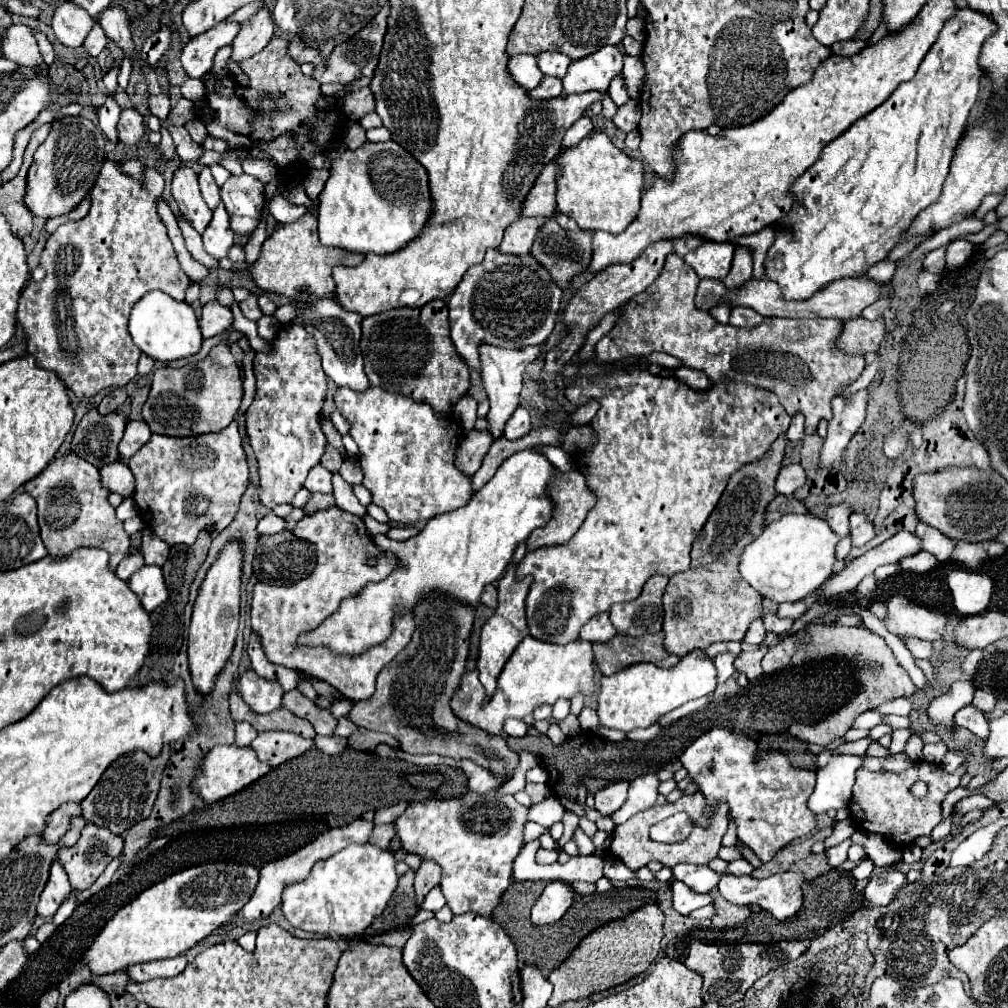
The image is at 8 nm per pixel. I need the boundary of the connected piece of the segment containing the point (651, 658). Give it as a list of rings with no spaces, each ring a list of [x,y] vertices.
[[[616,634],[612,642],[594,644],[596,666],[604,676],[610,676],[630,664],[636,662],[652,662],[658,668],[672,668],[678,664],[680,656],[668,654],[664,648],[664,634],[644,634],[644,636],[628,636]]]

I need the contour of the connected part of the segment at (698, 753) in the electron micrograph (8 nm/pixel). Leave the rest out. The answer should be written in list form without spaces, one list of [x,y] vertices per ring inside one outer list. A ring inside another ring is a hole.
[[[712,728],[680,754],[680,762],[688,770],[692,784],[707,801],[708,808],[698,826],[708,828],[708,816],[714,807],[727,802],[728,818],[736,824],[738,839],[762,862],[770,862],[792,840],[802,838],[816,828],[816,814],[808,808],[816,772],[792,766],[790,758],[780,750],[768,748],[760,754],[760,746],[754,738],[740,732]],[[762,790],[770,790],[770,798]]]

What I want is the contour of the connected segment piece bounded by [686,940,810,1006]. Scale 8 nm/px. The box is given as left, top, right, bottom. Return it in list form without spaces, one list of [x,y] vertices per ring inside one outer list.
[[[786,940],[778,944],[702,944],[694,942],[686,958],[686,966],[696,970],[704,980],[704,1002],[716,1002],[722,1006],[734,1004],[744,998],[746,990],[770,970],[776,970],[790,960],[800,958],[810,946],[810,940]]]

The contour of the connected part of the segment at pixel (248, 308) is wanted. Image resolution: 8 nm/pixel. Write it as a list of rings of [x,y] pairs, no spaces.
[[[250,296],[250,298],[242,300],[242,302],[240,302],[240,310],[242,310],[242,314],[244,314],[246,318],[250,318],[250,320],[260,320],[260,318],[262,318],[262,312],[260,312],[260,308],[258,308],[258,298],[256,298],[256,296]]]

